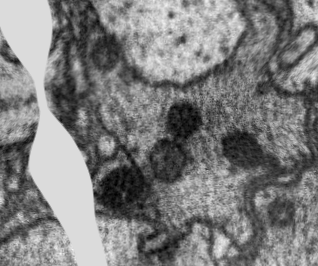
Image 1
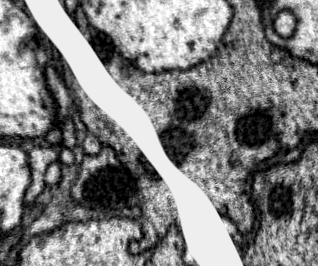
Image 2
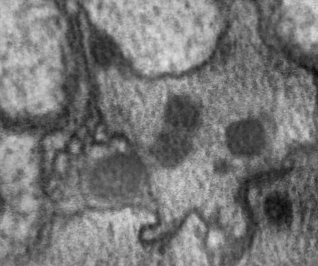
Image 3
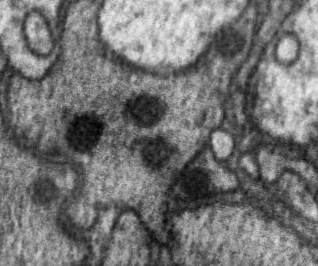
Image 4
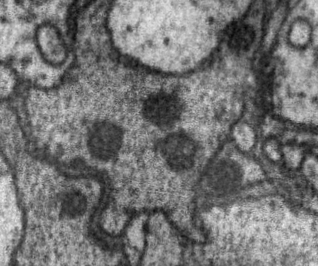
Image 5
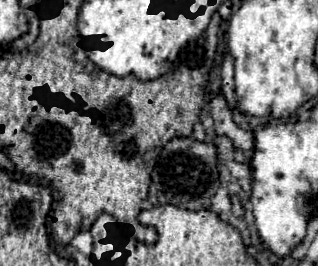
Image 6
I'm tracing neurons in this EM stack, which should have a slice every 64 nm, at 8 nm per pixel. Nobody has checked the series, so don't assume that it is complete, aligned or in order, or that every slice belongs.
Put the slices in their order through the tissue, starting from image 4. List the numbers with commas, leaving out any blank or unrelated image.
4, 5, 1, 2, 3, 6

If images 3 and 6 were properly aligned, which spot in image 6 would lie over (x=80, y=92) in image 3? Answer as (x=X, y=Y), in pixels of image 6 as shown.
(x=218, y=91)

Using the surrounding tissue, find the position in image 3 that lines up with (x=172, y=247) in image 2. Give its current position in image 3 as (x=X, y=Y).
(x=194, y=229)

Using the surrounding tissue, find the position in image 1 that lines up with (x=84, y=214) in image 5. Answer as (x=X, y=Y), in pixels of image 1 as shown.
(x=270, y=219)

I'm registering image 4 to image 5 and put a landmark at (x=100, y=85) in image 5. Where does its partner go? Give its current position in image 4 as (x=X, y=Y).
(x=84, y=80)

